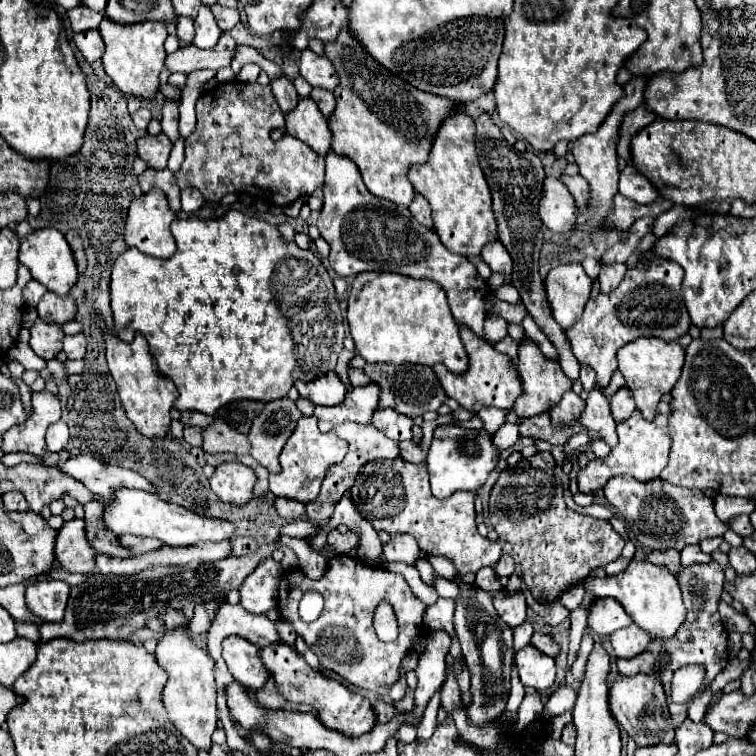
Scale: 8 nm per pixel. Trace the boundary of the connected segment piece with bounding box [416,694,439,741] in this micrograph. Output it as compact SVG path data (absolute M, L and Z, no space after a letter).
M435 694L435 698L429 702L429 706L427 706L427 710L425 710L423 718L421 718L416 726L417 740L427 741L432 737L436 730L438 712L439 696Z

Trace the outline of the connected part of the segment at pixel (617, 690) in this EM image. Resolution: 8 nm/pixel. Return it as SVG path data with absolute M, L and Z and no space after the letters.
M637 674L637 676L617 676L609 688L609 710L611 716L621 724L621 728L635 740L637 746L653 746L659 742L673 742L675 732L665 700L665 688L657 676Z

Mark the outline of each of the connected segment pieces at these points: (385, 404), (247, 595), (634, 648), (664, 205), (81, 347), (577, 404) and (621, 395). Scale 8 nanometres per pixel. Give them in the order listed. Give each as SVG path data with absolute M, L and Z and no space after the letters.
M367 364L365 374L379 384L381 388L381 398L379 398L379 408L393 408L393 410L407 410L409 418L421 416L425 412L437 410L447 394L443 392L441 384L437 382L437 376L433 368L427 366L393 366L393 364Z
M269 558L261 562L239 588L241 606L253 614L267 614L271 608L275 608L279 580L281 580L279 576L281 576L281 566L277 560Z
M631 624L611 634L611 646L617 658L633 658L641 654L649 642L651 638L637 624Z
M617 194L615 198L615 210L613 210L613 218L609 218L609 228L615 230L627 230L631 228L631 224L643 216L657 216L663 210L669 210L673 204L669 200L657 198L653 204L637 204L633 200L627 200L625 196Z
M83 334L63 338L63 352L67 354L69 360L83 360L85 358L85 346L87 346L87 340Z
M567 392L567 394L563 396L563 400L551 409L551 424L553 424L555 428L559 428L561 424L571 424L573 420L579 418L579 414L581 414L583 408L585 408L585 404L583 404L583 400L579 398L579 394Z
M627 386L619 388L609 402L611 402L611 414L615 422L623 422L635 412L635 400L633 400L633 394L627 390Z

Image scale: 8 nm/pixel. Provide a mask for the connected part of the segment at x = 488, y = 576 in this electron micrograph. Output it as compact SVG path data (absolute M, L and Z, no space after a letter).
M487 566L487 568L481 568L481 570L477 572L475 584L477 584L481 590L485 590L485 592L497 592L497 590L503 588L501 582L499 582L499 576L497 576L495 570L489 568L489 566Z

